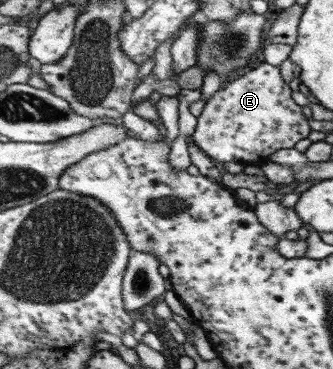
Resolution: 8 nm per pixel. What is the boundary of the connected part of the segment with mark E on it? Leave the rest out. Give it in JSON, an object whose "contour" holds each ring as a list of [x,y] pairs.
{"contour":[[[263,63],[213,94],[198,117],[192,140],[199,150],[220,164],[233,160],[243,164],[261,165],[270,158],[272,152],[294,147],[311,132],[308,120],[301,112],[302,107],[293,101],[291,93],[291,88],[283,80],[279,67]]]}

